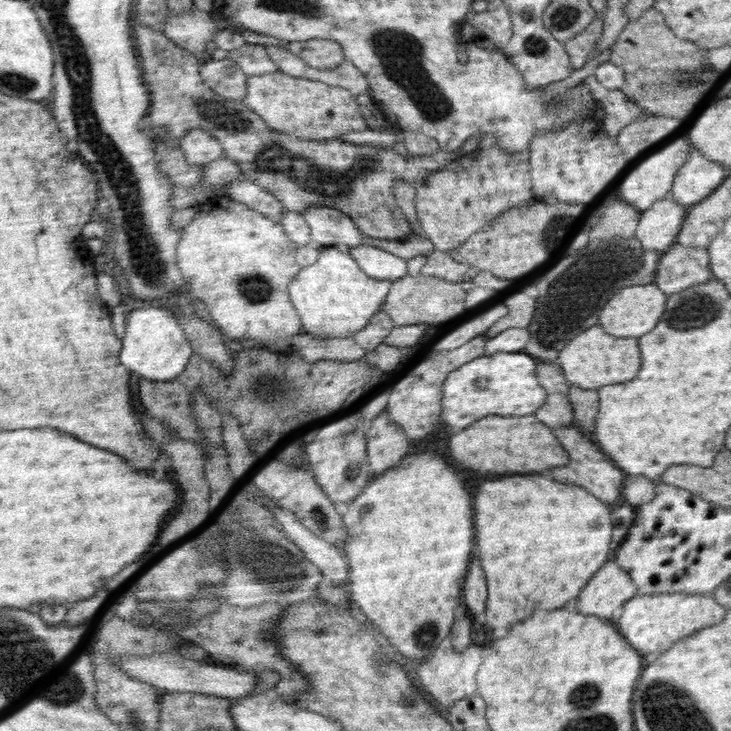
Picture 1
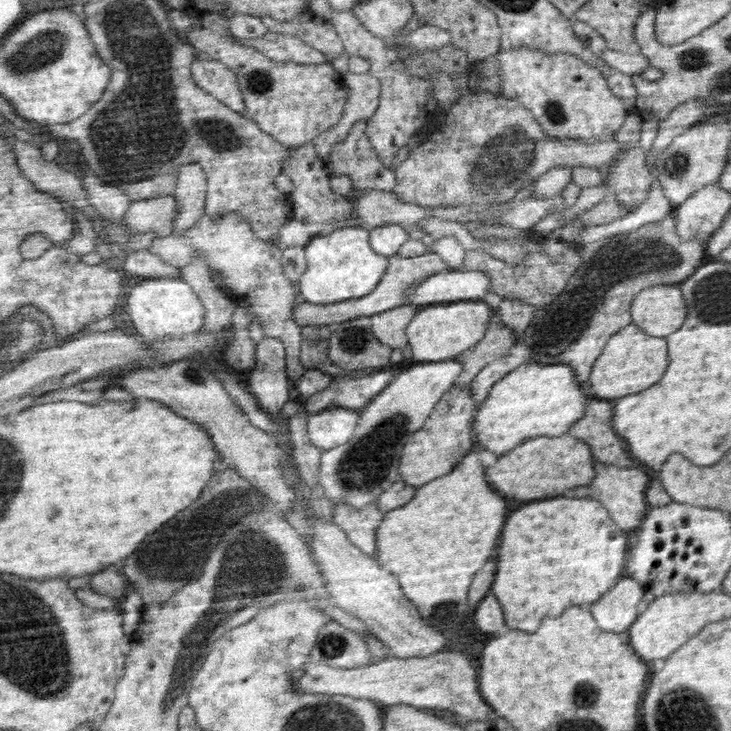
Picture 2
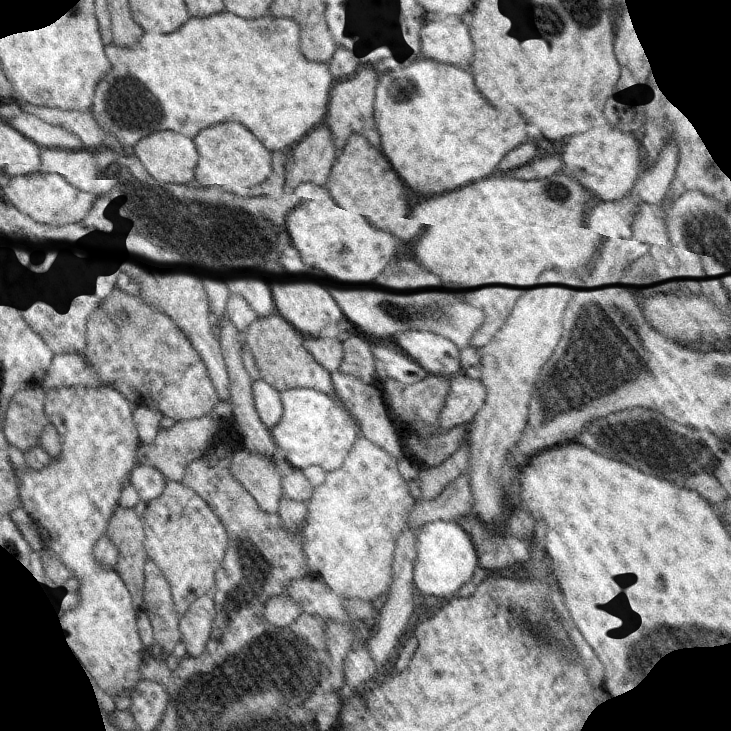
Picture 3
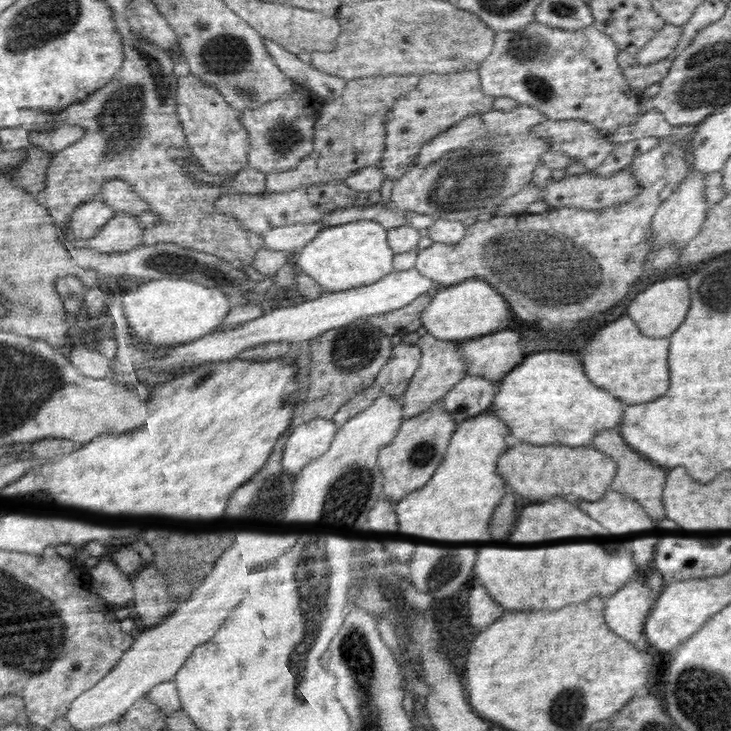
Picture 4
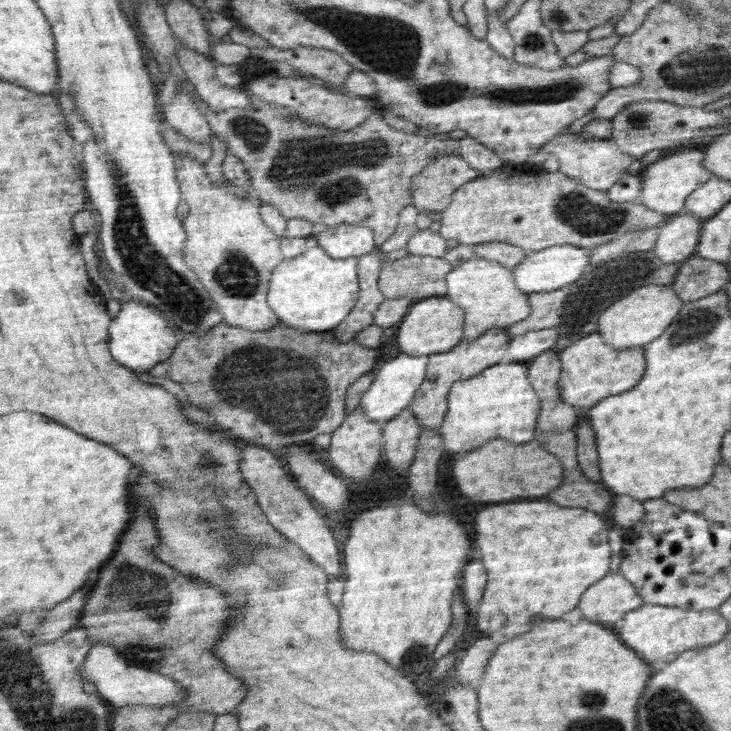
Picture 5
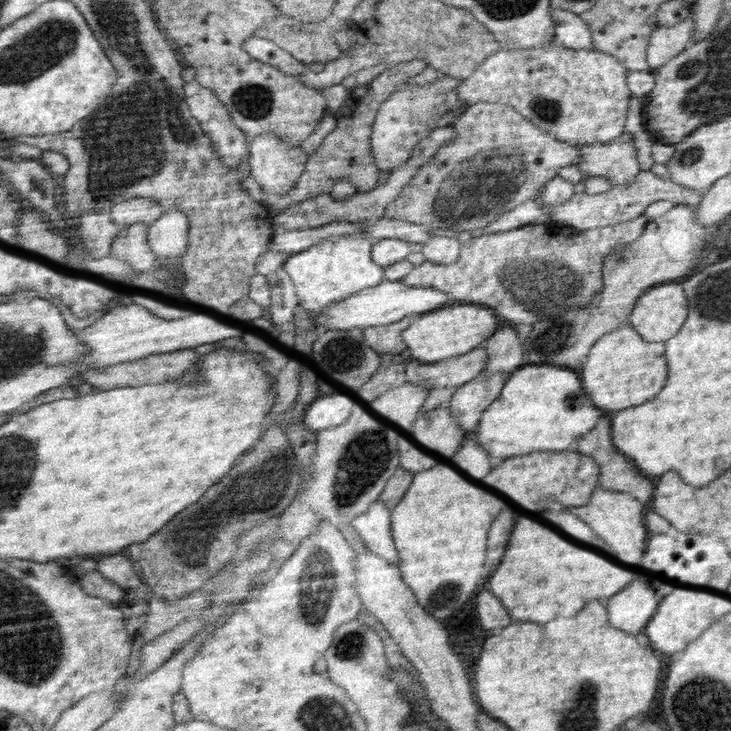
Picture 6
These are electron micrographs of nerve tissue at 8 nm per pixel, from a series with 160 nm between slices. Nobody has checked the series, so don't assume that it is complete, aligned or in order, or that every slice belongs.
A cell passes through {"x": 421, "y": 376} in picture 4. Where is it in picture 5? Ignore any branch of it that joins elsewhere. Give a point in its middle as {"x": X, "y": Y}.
{"x": 548, "y": 308}

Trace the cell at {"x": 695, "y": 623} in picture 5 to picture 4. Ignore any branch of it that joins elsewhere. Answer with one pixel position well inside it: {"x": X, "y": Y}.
{"x": 679, "y": 613}

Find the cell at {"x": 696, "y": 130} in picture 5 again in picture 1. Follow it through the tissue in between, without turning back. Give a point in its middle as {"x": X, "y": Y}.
{"x": 637, "y": 141}

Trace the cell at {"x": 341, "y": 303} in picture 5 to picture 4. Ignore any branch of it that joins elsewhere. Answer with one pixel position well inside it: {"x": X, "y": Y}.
{"x": 351, "y": 256}

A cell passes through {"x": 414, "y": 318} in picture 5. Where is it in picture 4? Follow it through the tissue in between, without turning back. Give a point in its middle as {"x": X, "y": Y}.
{"x": 466, "y": 312}

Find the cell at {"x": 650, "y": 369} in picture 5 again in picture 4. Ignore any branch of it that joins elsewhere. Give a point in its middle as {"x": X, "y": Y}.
{"x": 725, "y": 366}

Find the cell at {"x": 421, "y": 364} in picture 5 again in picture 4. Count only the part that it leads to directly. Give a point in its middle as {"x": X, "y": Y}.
{"x": 311, "y": 440}

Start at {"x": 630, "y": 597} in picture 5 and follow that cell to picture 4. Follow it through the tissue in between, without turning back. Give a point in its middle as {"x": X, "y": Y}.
{"x": 628, "y": 610}

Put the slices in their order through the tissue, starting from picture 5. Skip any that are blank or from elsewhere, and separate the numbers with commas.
5, 1, 3, 2, 6, 4

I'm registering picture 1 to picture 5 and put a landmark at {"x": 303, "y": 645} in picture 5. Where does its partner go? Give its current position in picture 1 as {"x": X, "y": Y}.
{"x": 309, "y": 635}

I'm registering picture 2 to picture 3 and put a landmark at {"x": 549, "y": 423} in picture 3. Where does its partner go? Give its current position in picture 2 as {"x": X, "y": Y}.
{"x": 217, "y": 487}

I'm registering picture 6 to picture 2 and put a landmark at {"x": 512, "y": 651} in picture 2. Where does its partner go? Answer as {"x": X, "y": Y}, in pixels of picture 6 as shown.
{"x": 511, "y": 648}

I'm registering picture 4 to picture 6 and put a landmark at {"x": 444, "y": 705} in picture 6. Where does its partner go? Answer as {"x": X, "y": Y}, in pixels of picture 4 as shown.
{"x": 435, "y": 702}

